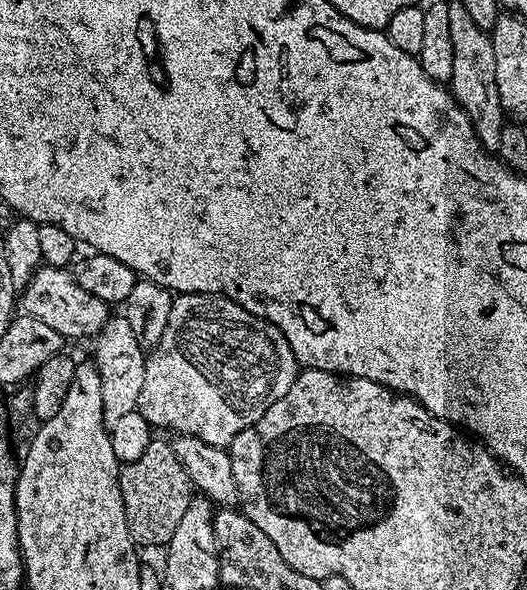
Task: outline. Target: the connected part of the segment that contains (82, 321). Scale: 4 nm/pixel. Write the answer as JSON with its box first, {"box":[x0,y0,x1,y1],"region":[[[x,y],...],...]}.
{"box":[22,266,110,342],"region":[[[41,266],[34,278],[30,278],[30,282],[22,289],[22,296],[23,311],[38,318],[38,322],[46,322],[46,326],[58,330],[58,334],[62,334],[68,342],[84,340],[87,336],[99,336],[110,315],[110,305],[93,296],[89,290],[84,290],[72,272],[62,268]]]}

